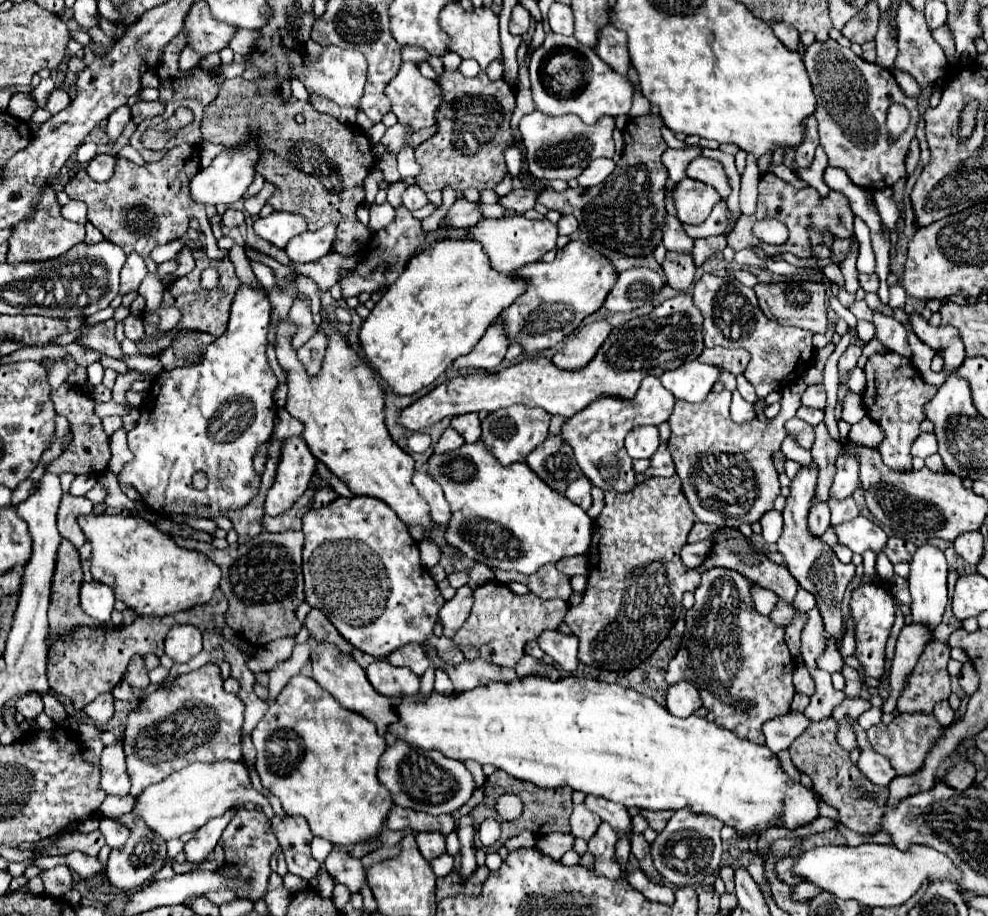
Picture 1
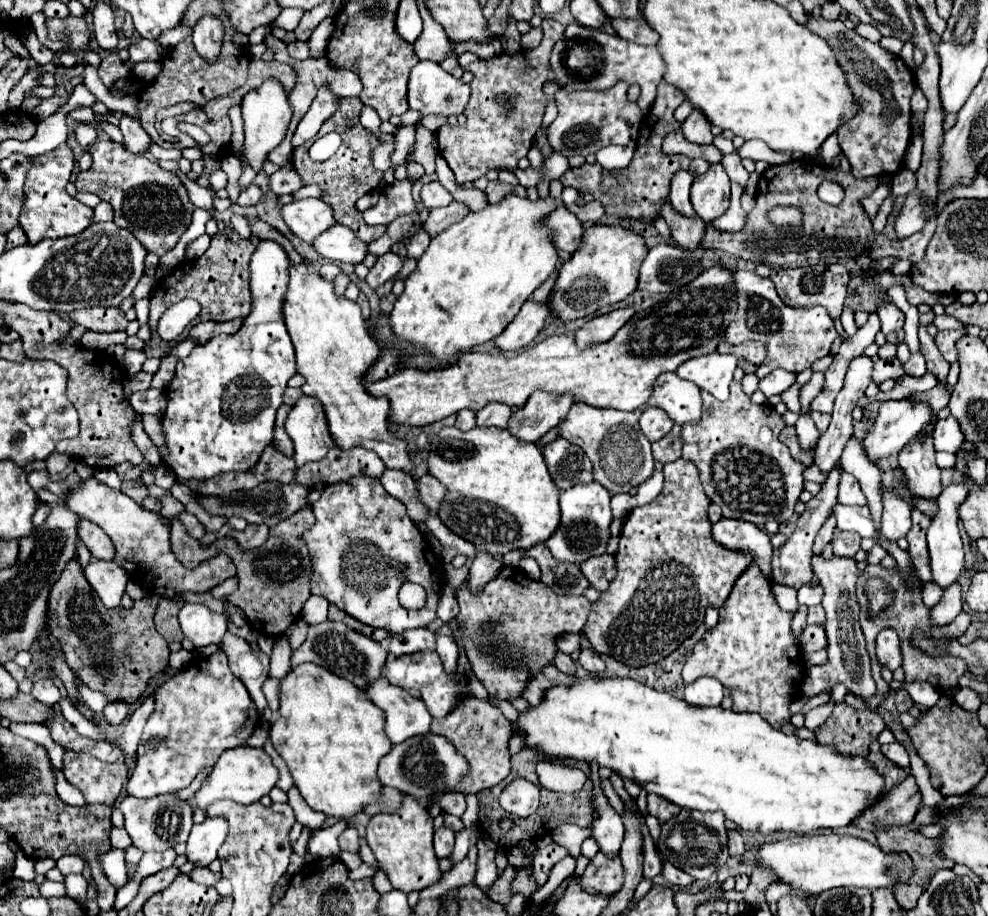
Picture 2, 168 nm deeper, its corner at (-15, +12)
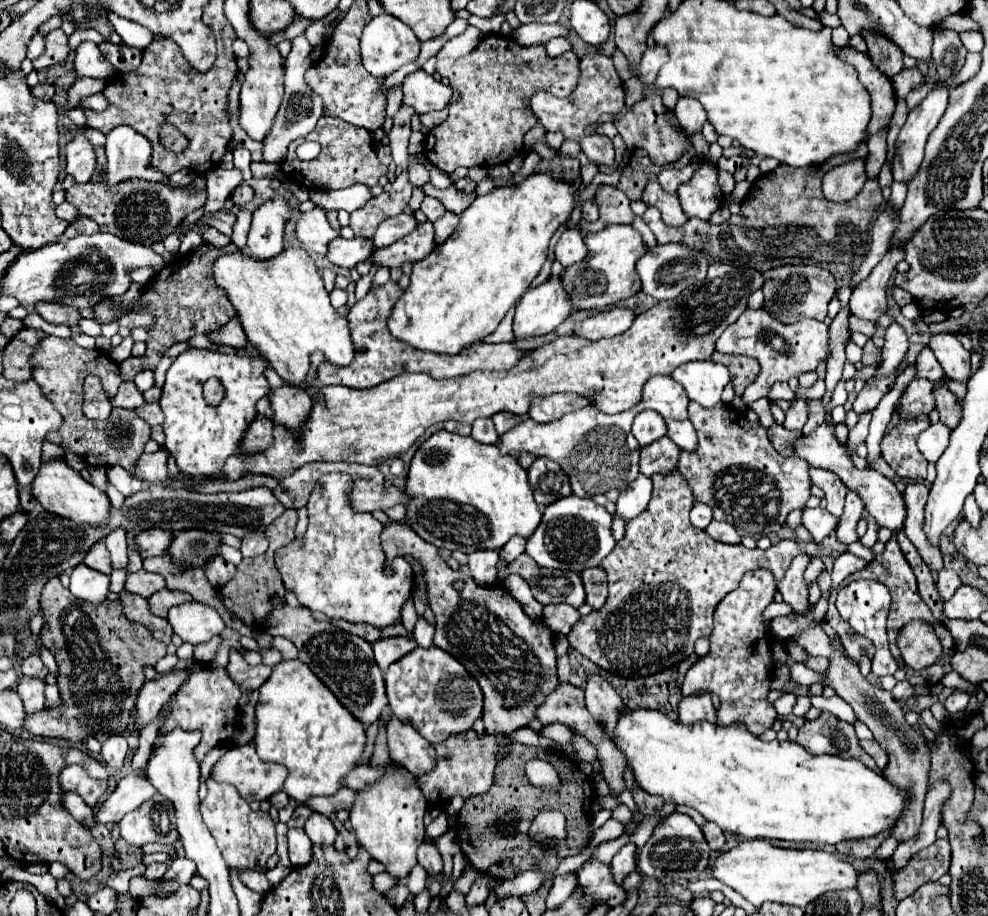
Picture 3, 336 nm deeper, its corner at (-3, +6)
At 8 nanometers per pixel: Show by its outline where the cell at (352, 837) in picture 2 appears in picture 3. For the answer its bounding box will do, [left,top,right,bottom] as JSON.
[304,813,338,845]

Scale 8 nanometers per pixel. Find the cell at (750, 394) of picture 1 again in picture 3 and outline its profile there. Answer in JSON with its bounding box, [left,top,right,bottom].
[768,383,796,401]

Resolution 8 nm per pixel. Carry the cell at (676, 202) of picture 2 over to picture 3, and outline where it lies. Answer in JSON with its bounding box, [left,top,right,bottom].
[658,163,694,193]

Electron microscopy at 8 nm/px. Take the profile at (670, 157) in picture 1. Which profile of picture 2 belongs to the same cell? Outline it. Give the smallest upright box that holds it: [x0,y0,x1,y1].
[682,109,714,145]

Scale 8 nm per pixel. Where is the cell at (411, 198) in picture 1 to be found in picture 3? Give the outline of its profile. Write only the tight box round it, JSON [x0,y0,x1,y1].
[422,197,446,221]

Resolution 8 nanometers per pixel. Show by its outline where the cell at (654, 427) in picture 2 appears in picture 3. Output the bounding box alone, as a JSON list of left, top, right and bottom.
[632,411,666,445]

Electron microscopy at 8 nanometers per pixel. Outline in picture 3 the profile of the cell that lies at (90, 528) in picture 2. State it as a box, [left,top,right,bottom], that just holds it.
[84,541,112,575]

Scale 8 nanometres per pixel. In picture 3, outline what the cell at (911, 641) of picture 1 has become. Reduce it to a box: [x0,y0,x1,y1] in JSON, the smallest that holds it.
[938,569,962,601]

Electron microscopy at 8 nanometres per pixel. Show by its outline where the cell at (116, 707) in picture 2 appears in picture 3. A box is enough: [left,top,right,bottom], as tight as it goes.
[100,735,128,771]

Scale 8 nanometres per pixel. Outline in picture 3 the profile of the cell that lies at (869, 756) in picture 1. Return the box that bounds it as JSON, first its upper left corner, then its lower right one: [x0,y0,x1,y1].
[860,741,888,769]

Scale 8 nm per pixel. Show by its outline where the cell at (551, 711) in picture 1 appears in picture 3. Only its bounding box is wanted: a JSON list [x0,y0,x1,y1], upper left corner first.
[612,711,910,845]

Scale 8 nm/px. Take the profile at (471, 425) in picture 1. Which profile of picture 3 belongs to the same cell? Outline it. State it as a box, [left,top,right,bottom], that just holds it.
[472,417,500,445]

